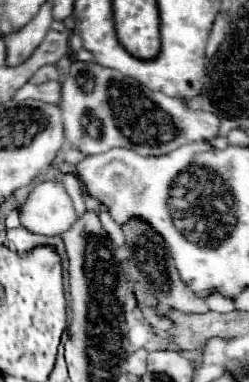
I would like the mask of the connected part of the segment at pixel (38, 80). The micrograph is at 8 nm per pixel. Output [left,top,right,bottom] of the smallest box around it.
[32,66,58,84]

